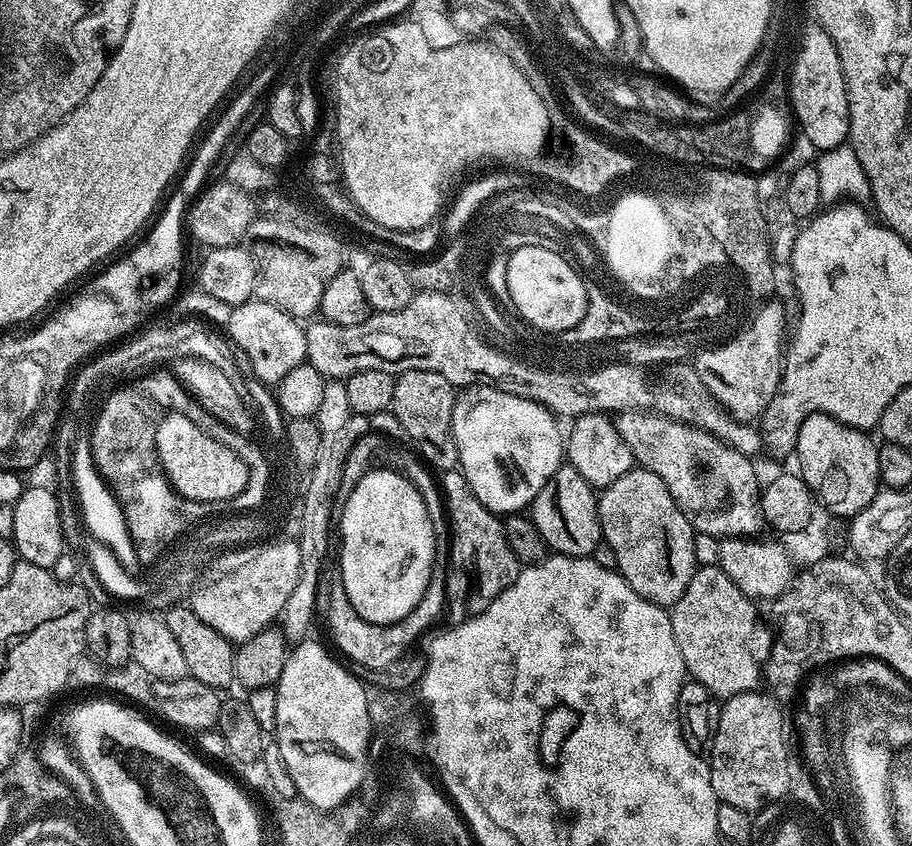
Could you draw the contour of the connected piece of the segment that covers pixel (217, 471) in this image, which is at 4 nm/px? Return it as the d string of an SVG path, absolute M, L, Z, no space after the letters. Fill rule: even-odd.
M169 412L159 417L156 425L156 445L160 465L168 476L172 487L187 500L213 502L223 500L229 502L247 486L248 467L234 450L222 446L222 442L214 442L210 434L202 434L190 418L182 418L182 414Z

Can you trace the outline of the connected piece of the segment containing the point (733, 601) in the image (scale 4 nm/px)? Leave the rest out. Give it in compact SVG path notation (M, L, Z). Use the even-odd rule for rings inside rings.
M700 566L690 578L686 594L670 609L674 642L678 642L678 650L682 650L687 675L721 701L761 687L762 668L759 663L756 665L756 656L752 653L756 608L720 567Z

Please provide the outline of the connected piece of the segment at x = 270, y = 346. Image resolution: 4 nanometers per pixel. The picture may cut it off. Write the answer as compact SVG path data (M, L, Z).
M250 299L244 304L233 307L230 322L226 326L227 339L244 351L248 364L252 367L251 375L265 386L275 386L285 380L299 364L305 363L307 338L305 325L289 312L270 306L270 302Z

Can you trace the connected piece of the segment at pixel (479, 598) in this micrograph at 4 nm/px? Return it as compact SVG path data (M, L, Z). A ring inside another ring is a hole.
M448 470L442 476L442 495L450 525L450 552L457 556L459 567L467 572L471 591L468 593L467 611L475 614L486 610L498 594L502 594L518 578L521 563L514 550L510 550L510 542L506 542L506 534L501 517L491 512L486 505L478 502L474 490L470 490L470 482L466 482L464 473L459 470Z

